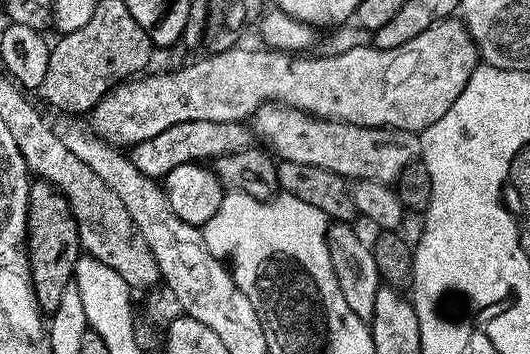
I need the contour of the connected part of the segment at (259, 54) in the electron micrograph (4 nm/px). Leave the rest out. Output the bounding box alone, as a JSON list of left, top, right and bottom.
[89,19,480,146]

